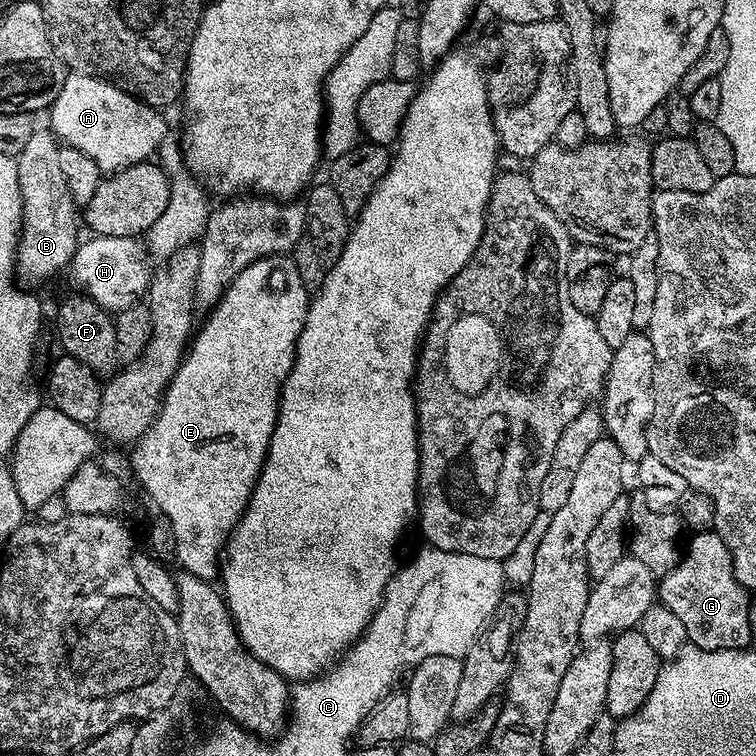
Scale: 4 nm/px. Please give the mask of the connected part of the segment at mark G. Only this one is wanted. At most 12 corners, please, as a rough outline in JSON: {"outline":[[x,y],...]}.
{"outline":[[715,530],[697,532],[658,600],[702,650],[748,648],[749,593]]}

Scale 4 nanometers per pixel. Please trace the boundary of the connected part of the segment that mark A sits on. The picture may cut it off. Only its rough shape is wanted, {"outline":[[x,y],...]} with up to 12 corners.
{"outline":[[73,71],[51,106],[57,141],[101,173],[151,161],[164,114]]}

